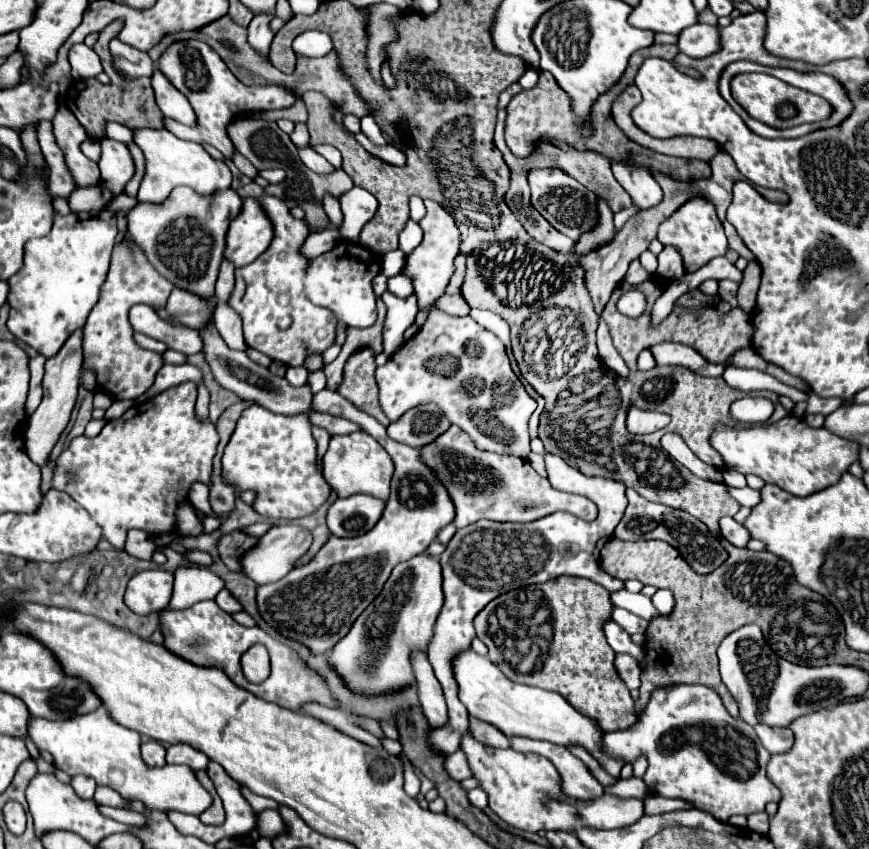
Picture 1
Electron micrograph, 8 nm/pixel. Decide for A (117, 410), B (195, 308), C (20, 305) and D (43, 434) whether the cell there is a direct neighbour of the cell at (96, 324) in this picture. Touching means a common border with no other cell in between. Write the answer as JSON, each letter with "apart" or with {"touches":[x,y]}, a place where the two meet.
{"A":{"touches":[125,399]},"B":{"touches":[168,297]},"C":{"touches":[101,286]},"D":{"touches":[82,349]}}

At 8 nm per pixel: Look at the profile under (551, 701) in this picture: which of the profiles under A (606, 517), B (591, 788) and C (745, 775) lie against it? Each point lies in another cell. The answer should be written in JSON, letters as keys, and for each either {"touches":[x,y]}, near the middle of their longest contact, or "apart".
{"A":{"touches":[456,683]},"B":{"touches":[540,740]},"C":{"touches":[610,753]}}

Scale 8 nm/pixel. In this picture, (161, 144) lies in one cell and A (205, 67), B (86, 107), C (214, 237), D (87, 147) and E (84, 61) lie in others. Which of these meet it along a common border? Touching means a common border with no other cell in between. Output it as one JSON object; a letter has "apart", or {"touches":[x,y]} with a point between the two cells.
{"A":{"touches":[180,137]},"B":{"touches":[147,127]},"C":{"touches":[186,186]},"D":"apart","E":"apart"}

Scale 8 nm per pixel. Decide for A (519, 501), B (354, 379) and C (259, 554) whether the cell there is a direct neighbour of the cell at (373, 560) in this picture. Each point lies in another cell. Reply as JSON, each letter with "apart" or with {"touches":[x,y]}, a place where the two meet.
{"A":{"touches":[439,481]},"B":{"touches":[360,410]},"C":{"touches":[278,579]}}

